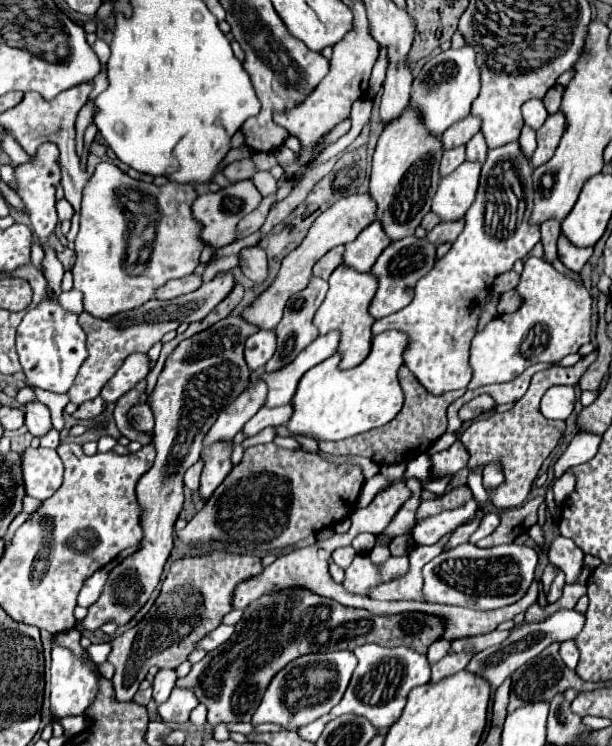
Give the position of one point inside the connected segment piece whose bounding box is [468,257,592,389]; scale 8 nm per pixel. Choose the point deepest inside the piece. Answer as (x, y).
(554, 321)

